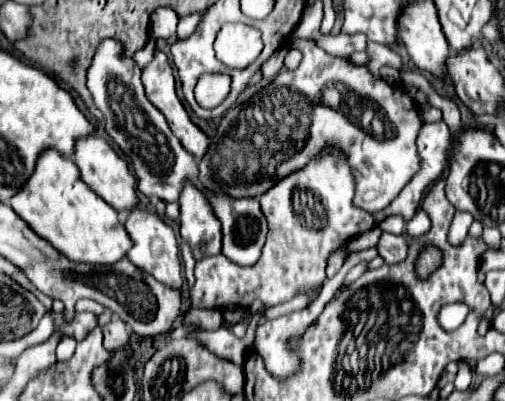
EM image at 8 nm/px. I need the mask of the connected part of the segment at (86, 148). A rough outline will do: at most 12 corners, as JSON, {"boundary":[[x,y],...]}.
{"boundary":[[83,137],[81,179],[117,211],[139,205],[137,181],[111,145]]}

